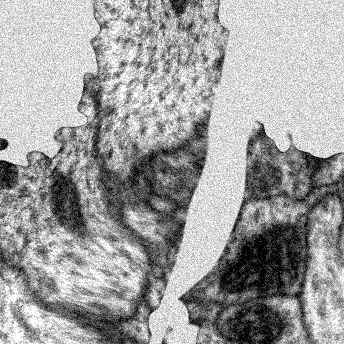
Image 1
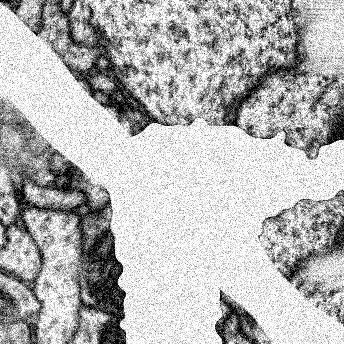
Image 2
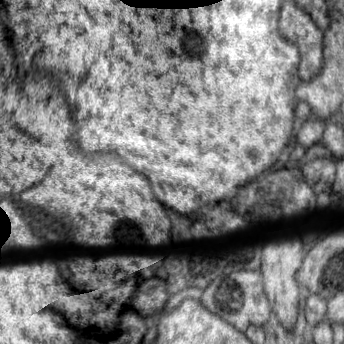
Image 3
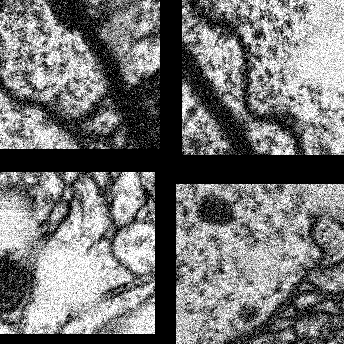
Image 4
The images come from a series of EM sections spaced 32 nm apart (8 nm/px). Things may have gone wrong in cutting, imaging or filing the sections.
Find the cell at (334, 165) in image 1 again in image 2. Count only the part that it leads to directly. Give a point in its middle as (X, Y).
(44, 197)

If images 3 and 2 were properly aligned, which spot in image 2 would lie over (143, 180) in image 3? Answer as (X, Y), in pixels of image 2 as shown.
(242, 113)

